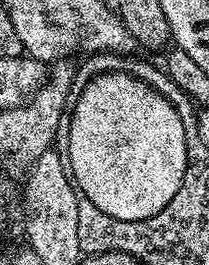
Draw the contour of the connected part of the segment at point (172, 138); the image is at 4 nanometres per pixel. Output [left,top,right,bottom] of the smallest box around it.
[66,72,188,220]

